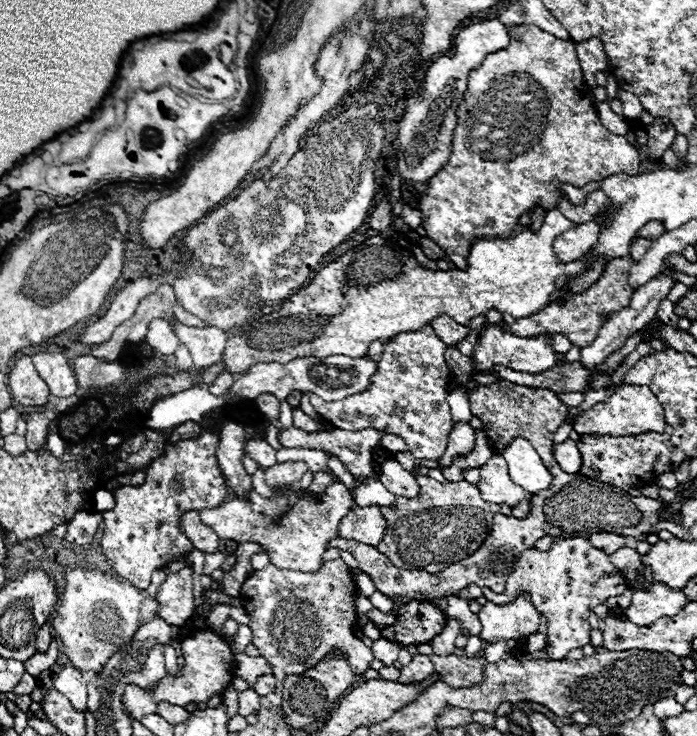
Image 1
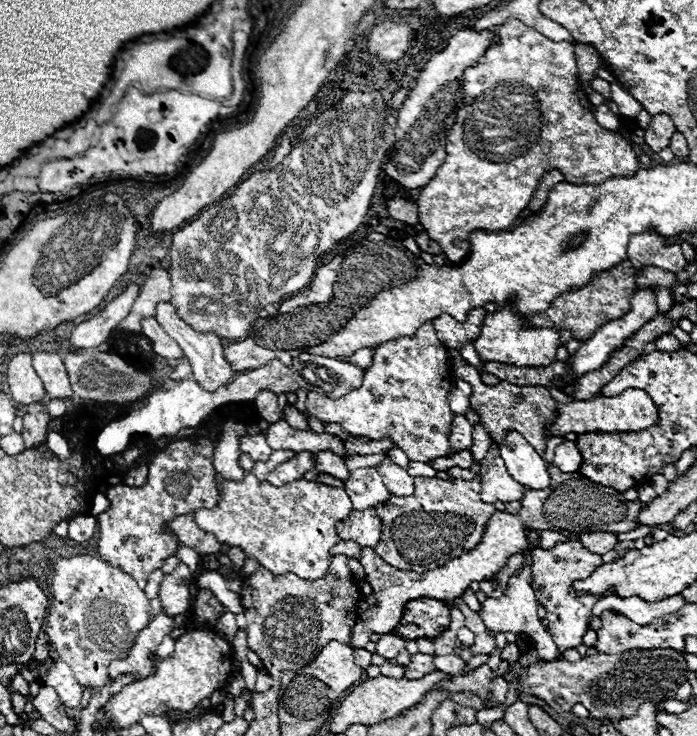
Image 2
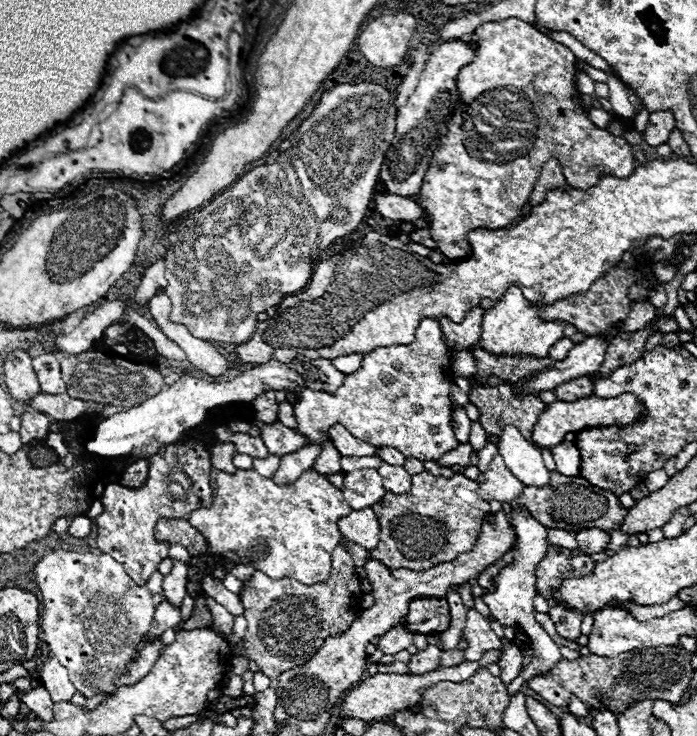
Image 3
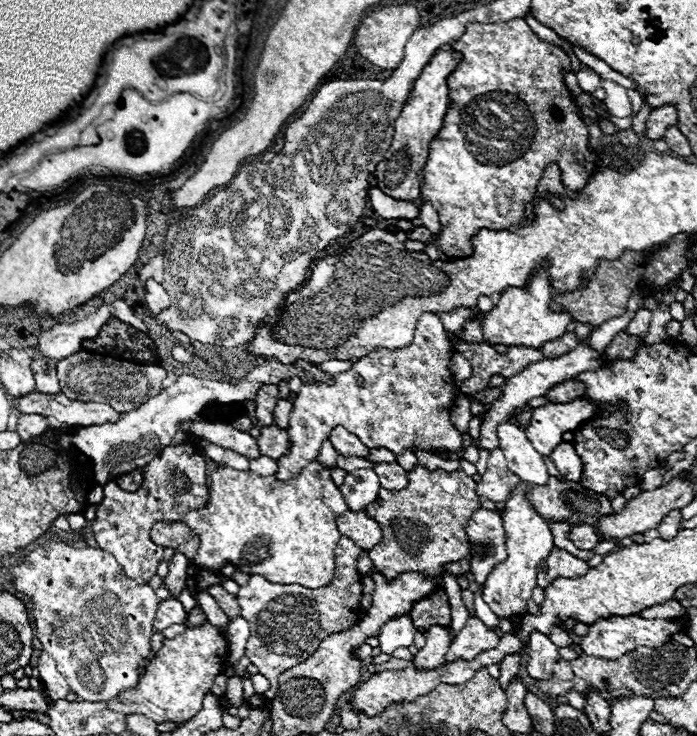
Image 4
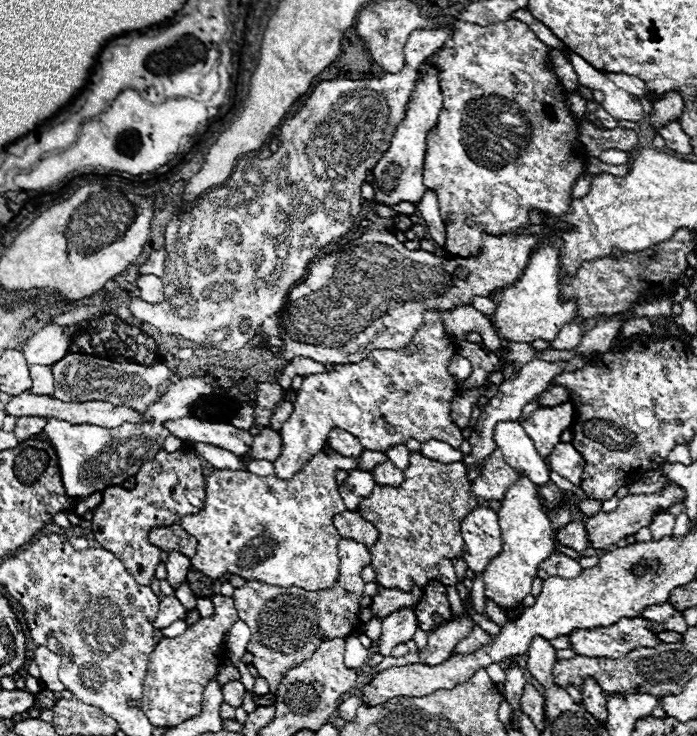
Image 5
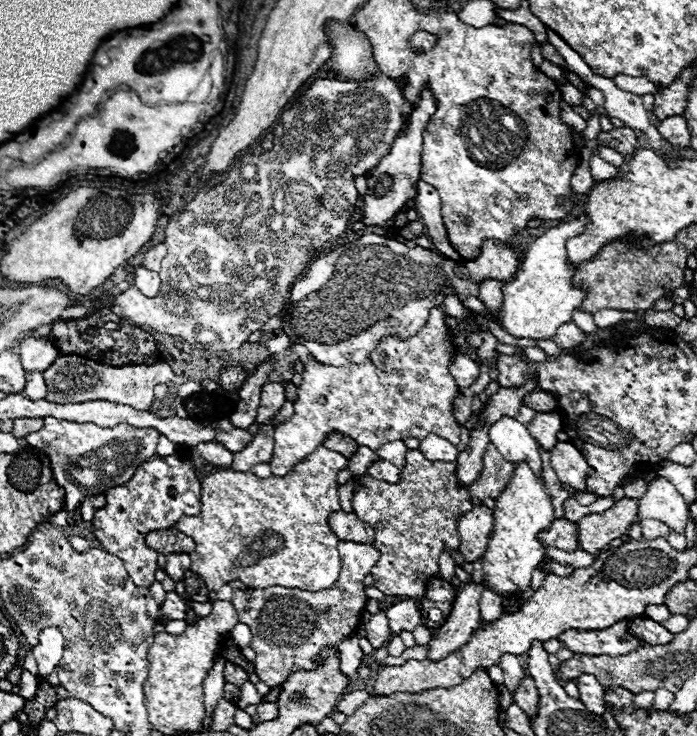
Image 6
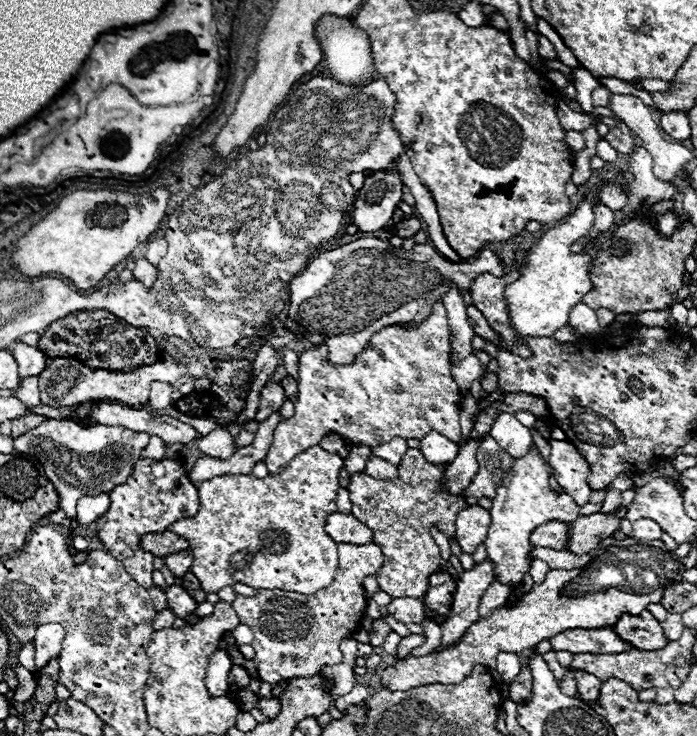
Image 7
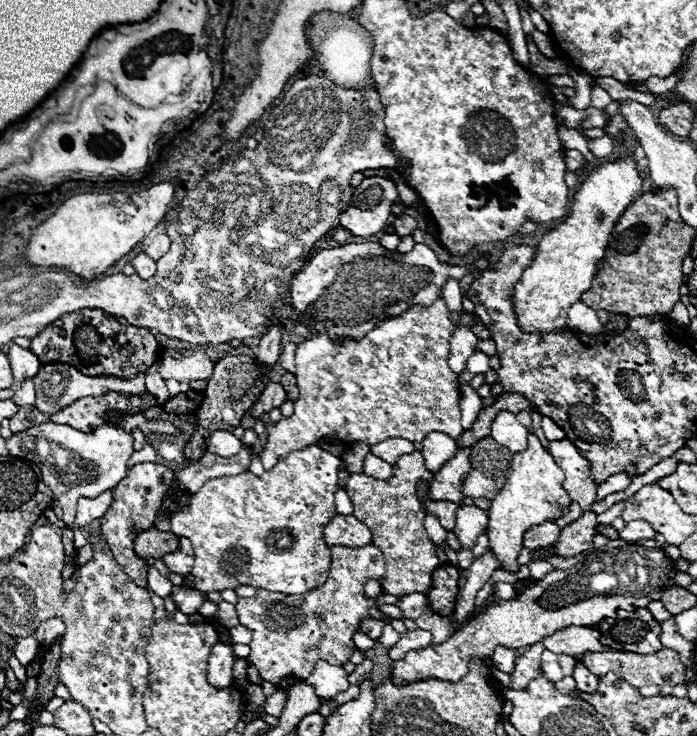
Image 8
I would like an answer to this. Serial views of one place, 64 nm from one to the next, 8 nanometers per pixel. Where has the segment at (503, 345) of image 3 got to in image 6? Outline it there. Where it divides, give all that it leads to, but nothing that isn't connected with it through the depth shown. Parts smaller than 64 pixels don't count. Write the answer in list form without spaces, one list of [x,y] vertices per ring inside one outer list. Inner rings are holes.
[[[586,216],[574,218],[558,228],[550,228],[544,236],[536,238],[530,244],[518,274],[514,276],[514,280],[504,284],[500,324],[510,336],[546,340],[556,334],[558,326],[572,320],[572,314],[580,306],[584,292],[572,286],[574,266],[566,260],[566,240],[570,236],[582,234],[586,222]]]

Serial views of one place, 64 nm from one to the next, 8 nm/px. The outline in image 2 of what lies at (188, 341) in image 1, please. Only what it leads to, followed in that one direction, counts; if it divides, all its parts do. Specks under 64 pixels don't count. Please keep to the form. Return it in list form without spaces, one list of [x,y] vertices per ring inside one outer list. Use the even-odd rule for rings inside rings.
[[[160,302],[158,308],[156,308],[156,320],[164,326],[164,330],[180,344],[180,348],[184,350],[186,358],[190,360],[190,366],[192,366],[192,374],[194,374],[194,380],[200,384],[200,386],[206,386],[206,390],[218,390],[226,384],[232,382],[232,370],[230,370],[230,364],[226,362],[224,358],[224,344],[222,344],[222,338],[214,332],[196,332],[192,330],[186,322],[182,322],[174,310],[172,304],[164,304]]]

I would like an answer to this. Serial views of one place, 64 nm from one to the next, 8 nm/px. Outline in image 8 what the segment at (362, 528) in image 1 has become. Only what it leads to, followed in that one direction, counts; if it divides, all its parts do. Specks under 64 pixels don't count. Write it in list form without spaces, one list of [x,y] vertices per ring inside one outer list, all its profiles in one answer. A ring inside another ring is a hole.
[[[336,514],[334,518],[330,518],[330,522],[324,528],[324,534],[326,534],[326,542],[330,542],[330,546],[358,548],[358,546],[366,546],[372,542],[370,530],[352,514],[350,516]]]

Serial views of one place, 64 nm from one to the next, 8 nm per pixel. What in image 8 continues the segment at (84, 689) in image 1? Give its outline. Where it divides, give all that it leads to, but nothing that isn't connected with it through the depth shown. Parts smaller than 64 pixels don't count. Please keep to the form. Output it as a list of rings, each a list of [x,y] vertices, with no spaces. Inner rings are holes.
[[[50,618],[46,620],[44,624],[38,626],[36,630],[36,640],[38,640],[38,646],[40,646],[40,654],[46,654],[52,644],[64,636],[64,622],[60,618]]]

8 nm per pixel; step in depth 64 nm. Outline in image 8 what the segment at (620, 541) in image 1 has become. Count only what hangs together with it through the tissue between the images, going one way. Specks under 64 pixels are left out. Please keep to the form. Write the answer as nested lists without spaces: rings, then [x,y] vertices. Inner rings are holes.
[[[544,522],[542,526],[534,526],[526,532],[524,546],[526,548],[550,548],[558,542],[560,536],[560,526],[554,522]]]

